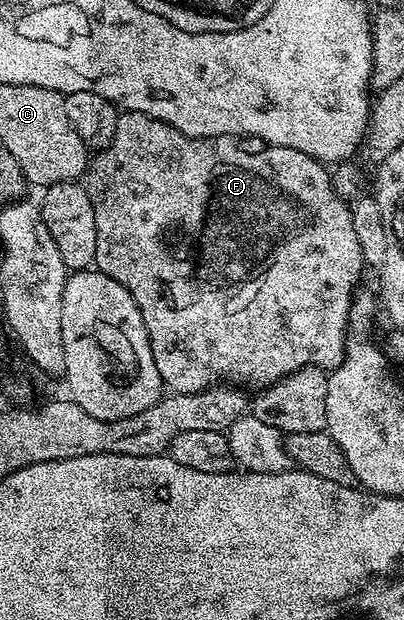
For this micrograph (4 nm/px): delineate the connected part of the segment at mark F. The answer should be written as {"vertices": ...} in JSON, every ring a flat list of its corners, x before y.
{"vertices":[[123,111,120,114,119,120,117,121,117,133,113,133,113,141,109,141,109,145,102,148,96,155,99,156,96,159,94,156,88,162,85,172,85,186,91,198,93,217,97,225,97,253,95,254,94,266,101,273,105,273,111,277,113,281,121,284,133,297,137,309,141,311,141,321,145,321,145,329,147,330,149,345,153,353,153,365,157,365,157,373,161,377,164,388,170,389,176,395,184,395,185,393,206,391,226,381,228,384,242,385,244,388,255,387,254,389,262,389,264,387,272,387,278,379,283,379,286,375,294,371,300,371,303,367,334,369,341,365,341,361,347,352,351,303,355,300,355,292,360,286,359,278,362,277,363,271,365,272,365,264,363,254,361,253,361,241,357,241,357,229,354,228,351,207,348,204,343,204,346,203,344,196,336,191,332,172,324,164,313,157,309,157,305,153,301,153,297,149,285,149,284,147,264,145,257,139,248,139,233,135,218,135,212,139,194,139,177,129,173,129,173,125,169,125,165,121,154,119,145,113,137,113,136,111]]}

